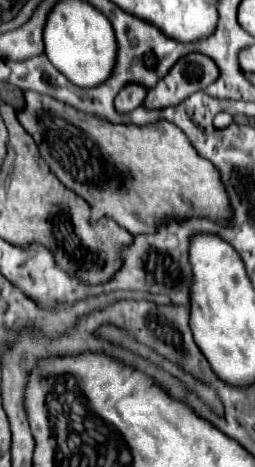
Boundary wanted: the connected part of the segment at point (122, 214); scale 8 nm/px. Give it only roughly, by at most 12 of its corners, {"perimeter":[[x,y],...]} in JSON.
{"perimeter":[[25,90],[51,172],[131,234],[225,222],[217,170],[171,122],[111,124]]}

